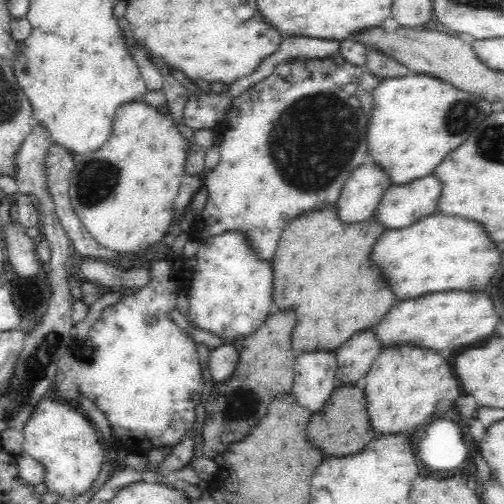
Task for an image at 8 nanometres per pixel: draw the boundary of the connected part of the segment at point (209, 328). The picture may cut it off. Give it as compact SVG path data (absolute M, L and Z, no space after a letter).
M239 234L210 236L197 250L195 258L192 282L188 292L184 293L188 302L186 302L186 317L183 318L187 318L194 328L204 330L224 343L238 342L254 334L273 311L270 262L263 264L255 260Z

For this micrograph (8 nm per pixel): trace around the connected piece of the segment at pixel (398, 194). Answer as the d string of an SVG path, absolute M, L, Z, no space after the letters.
M428 175L418 178L406 186L389 186L374 214L374 220L386 230L400 230L414 224L418 220L430 217L436 212L439 195L439 182Z

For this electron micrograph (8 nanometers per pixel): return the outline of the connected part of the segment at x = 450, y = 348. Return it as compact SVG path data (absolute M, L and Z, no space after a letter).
M442 292L436 294L428 294L406 301L400 301L398 304L392 305L385 317L373 328L375 340L379 344L380 350L392 351L395 349L404 349L409 346L410 349L422 349L422 351L430 351L444 356L448 352L460 352L466 348L466 344L472 342L482 342L486 340L492 332L494 326L498 324L494 308L490 306L490 298L486 298L484 294L462 294L462 292Z

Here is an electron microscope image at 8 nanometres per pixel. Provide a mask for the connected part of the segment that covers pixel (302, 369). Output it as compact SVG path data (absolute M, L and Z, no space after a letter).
M311 353L298 356L293 364L292 399L295 404L308 414L318 414L334 389L338 387L336 378L337 357L334 353Z

